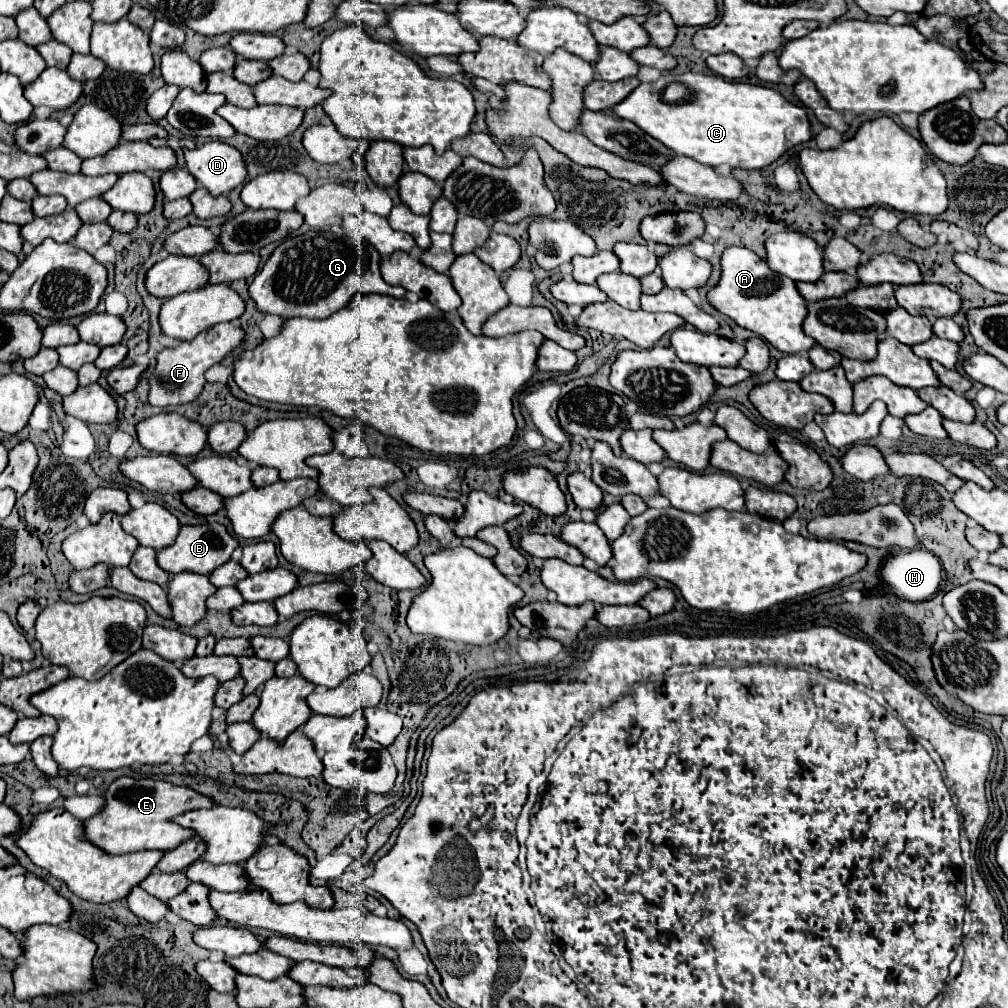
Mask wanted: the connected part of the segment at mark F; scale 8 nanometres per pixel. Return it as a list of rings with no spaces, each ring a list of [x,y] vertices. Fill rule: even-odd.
[[[222,322],[214,326],[214,332],[218,334],[212,342],[206,340],[206,332],[200,332],[194,340],[180,342],[174,348],[164,348],[156,356],[156,368],[152,376],[148,378],[148,404],[152,406],[174,406],[174,404],[188,404],[194,402],[202,388],[204,388],[204,372],[218,364],[228,352],[232,352],[244,338],[244,330],[240,326],[234,326],[232,322]]]

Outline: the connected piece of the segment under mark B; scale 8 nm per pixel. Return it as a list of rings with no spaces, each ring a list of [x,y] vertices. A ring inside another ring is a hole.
[[[202,524],[202,526],[182,526],[176,542],[172,548],[164,548],[158,552],[156,560],[158,566],[170,574],[176,572],[196,572],[196,574],[210,574],[218,566],[226,564],[232,556],[232,552],[238,548],[238,540],[228,534],[228,530],[222,524]]]

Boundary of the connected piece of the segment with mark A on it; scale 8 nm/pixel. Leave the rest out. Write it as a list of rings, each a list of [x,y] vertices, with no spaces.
[[[726,248],[722,252],[722,274],[714,288],[706,294],[710,306],[720,314],[734,320],[738,326],[752,330],[754,334],[766,338],[774,348],[784,354],[796,354],[800,350],[810,350],[816,342],[804,334],[802,320],[806,318],[806,304],[796,284],[786,276],[780,276],[768,268],[768,264],[752,254],[748,248]]]

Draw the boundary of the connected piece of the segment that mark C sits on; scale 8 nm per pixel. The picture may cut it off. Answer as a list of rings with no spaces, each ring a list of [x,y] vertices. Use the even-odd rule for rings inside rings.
[[[666,74],[656,82],[642,82],[636,92],[614,106],[614,114],[634,122],[652,138],[668,144],[674,154],[694,158],[708,166],[728,164],[730,168],[762,170],[792,146],[812,138],[804,106],[788,102],[772,88],[734,82],[716,74]],[[676,80],[694,94],[690,102],[664,102],[666,86]]]

